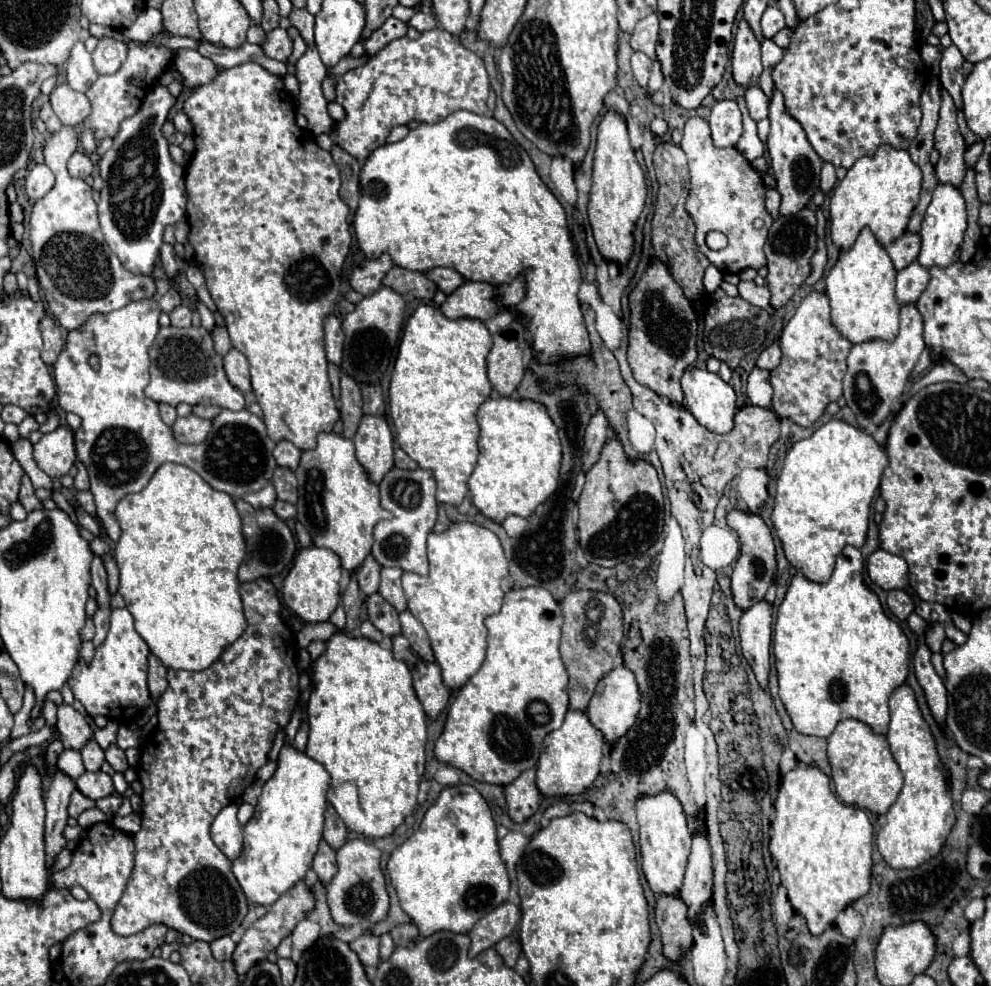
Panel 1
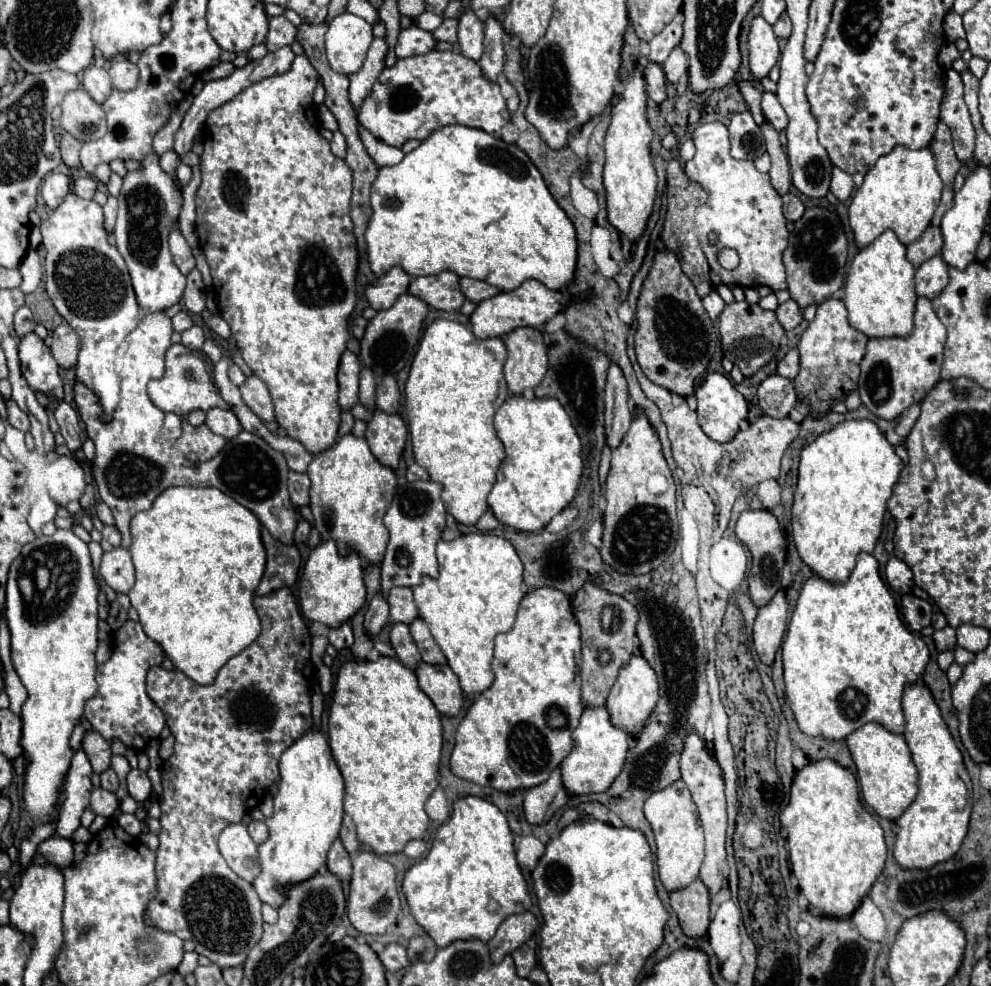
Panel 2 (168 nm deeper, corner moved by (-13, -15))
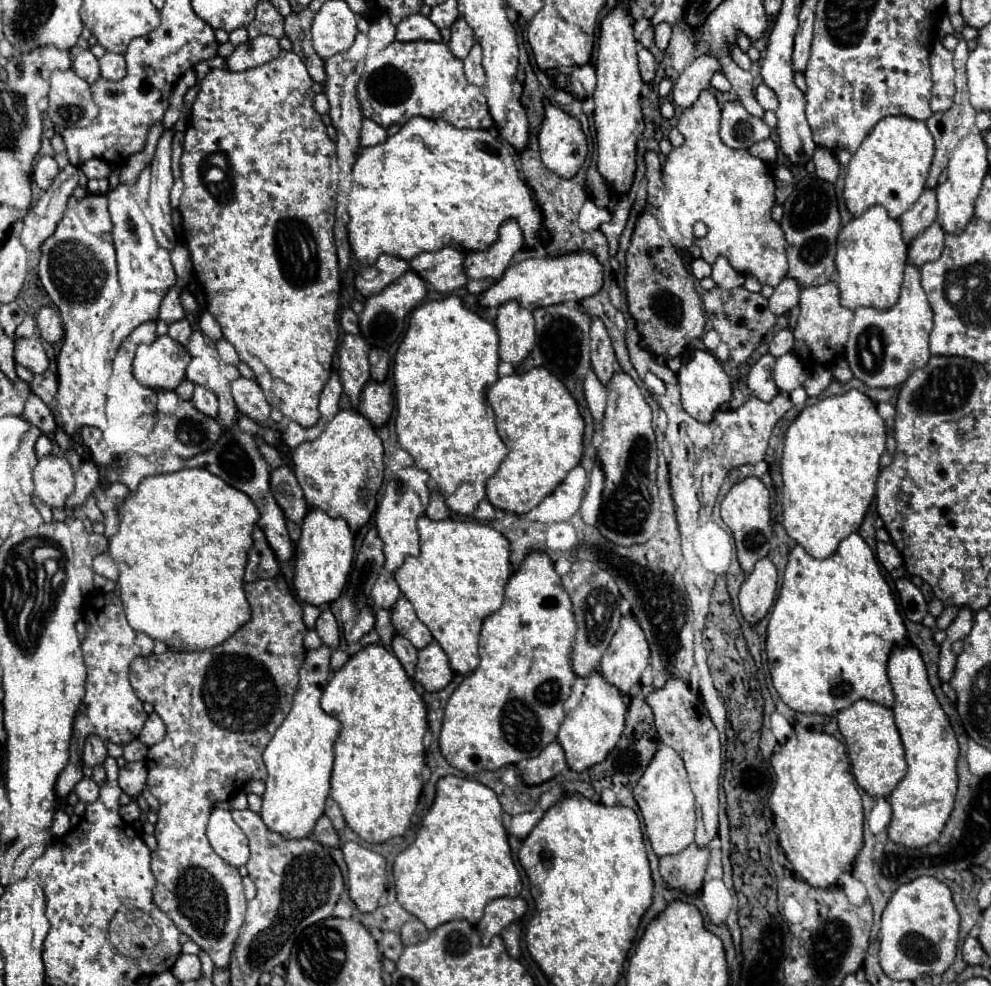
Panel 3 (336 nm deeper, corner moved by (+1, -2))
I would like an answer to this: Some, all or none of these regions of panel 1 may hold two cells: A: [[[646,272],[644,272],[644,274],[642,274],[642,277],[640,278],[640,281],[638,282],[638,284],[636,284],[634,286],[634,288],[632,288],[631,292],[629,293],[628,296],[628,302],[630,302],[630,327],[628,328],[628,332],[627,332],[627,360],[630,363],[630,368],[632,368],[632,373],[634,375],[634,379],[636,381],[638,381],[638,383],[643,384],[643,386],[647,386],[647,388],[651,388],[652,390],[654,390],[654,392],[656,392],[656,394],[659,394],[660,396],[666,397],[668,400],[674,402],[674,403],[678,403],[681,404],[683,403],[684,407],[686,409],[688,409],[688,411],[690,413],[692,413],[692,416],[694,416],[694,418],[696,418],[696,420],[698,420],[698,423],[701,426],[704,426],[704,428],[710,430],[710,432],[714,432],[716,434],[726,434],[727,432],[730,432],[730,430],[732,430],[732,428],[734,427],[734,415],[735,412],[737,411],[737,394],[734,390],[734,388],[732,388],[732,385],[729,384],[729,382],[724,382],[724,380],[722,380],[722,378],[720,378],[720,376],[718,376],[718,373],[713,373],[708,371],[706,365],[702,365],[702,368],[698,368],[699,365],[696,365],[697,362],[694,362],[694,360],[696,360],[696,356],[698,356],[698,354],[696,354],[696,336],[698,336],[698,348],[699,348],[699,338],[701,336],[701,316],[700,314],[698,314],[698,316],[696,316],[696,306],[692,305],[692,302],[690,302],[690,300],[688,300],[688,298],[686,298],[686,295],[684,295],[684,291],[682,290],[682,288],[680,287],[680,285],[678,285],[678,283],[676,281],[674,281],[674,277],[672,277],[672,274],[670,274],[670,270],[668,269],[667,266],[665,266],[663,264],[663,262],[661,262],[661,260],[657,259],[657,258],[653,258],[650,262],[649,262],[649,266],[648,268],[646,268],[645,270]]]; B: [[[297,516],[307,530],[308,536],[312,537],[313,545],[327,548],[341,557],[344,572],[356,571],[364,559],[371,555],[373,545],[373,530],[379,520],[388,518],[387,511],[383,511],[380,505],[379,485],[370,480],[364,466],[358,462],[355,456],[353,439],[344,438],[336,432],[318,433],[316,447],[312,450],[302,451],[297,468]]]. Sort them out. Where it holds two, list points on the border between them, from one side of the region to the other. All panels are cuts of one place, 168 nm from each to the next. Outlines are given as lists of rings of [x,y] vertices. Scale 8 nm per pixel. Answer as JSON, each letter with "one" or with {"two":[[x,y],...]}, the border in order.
{"A":{"two":[[696,365],[689,366],[680,378],[683,402]]},"B":"one"}

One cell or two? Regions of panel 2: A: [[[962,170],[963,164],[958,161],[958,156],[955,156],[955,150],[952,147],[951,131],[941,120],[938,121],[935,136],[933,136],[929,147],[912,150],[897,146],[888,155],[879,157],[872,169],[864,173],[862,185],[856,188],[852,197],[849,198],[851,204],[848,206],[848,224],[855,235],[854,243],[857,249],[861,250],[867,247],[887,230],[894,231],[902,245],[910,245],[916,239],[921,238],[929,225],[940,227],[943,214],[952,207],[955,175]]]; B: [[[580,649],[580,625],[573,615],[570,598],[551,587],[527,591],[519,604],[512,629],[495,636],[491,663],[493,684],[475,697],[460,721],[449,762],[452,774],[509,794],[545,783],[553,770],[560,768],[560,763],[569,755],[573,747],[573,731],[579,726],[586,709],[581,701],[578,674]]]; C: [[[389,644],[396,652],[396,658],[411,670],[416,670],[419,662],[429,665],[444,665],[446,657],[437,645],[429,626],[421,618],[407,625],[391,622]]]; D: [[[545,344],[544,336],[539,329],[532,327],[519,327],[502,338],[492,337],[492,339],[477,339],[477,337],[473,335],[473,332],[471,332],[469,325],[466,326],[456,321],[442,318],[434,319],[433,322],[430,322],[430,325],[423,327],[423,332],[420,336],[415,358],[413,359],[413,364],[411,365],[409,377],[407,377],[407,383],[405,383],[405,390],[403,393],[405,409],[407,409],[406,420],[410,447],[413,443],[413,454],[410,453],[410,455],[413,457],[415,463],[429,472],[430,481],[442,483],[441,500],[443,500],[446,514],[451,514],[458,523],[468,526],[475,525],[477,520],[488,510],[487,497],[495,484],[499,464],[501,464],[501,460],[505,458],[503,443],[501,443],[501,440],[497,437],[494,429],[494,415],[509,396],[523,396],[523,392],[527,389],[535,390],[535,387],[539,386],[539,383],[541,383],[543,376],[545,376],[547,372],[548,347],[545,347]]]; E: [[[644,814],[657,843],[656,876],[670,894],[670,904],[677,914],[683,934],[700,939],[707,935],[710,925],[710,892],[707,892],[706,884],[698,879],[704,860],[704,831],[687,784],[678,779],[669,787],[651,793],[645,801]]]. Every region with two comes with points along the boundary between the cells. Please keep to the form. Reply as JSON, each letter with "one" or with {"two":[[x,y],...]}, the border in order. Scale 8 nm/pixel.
{"A":{"two":[[929,147],[934,159],[936,173],[942,183],[941,196],[931,217],[930,224]]},"B":"one","C":{"two":[[410,625],[409,632],[422,661]]},"D":{"two":[[503,337],[507,355],[502,365],[502,373],[510,395]]},"E":{"two":[[697,878],[678,890],[673,890],[669,893]]}}

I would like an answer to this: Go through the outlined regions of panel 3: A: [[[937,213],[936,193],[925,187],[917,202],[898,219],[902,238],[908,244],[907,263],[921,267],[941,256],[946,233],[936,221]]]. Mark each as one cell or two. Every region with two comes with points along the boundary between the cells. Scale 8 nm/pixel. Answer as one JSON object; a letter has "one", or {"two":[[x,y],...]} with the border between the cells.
{"A":{"two":[[936,221],[933,221],[908,244]]}}

